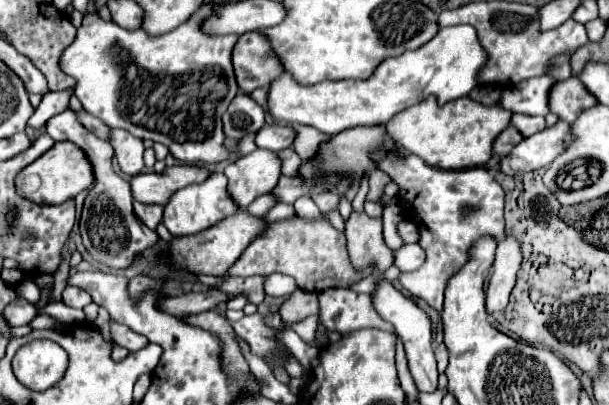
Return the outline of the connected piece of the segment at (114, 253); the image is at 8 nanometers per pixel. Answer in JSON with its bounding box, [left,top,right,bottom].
[46,109,158,269]

